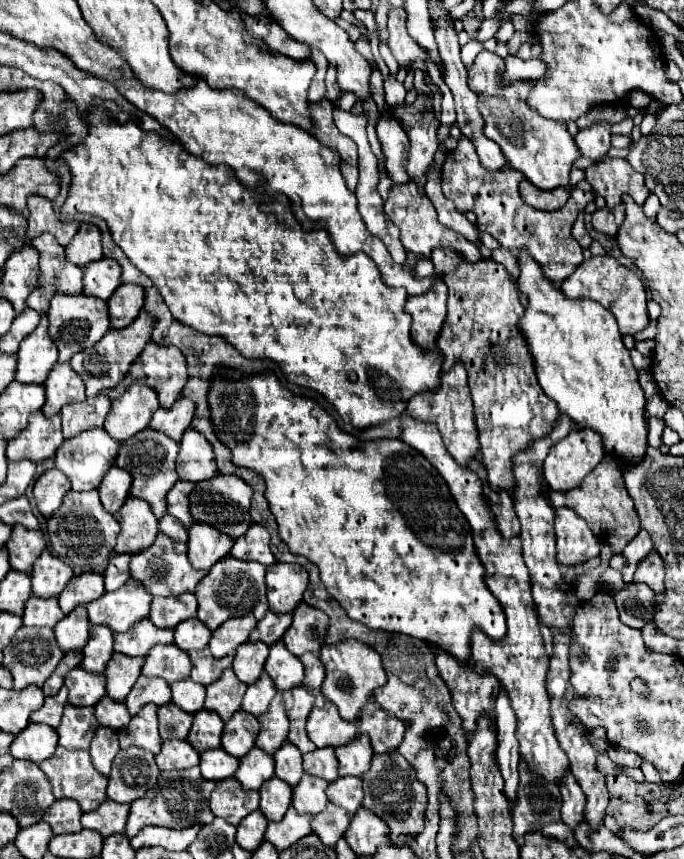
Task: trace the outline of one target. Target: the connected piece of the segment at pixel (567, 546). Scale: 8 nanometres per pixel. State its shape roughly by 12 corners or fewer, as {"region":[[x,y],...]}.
{"region":[[570,508],[556,510],[556,560],[578,566],[600,540]]}

